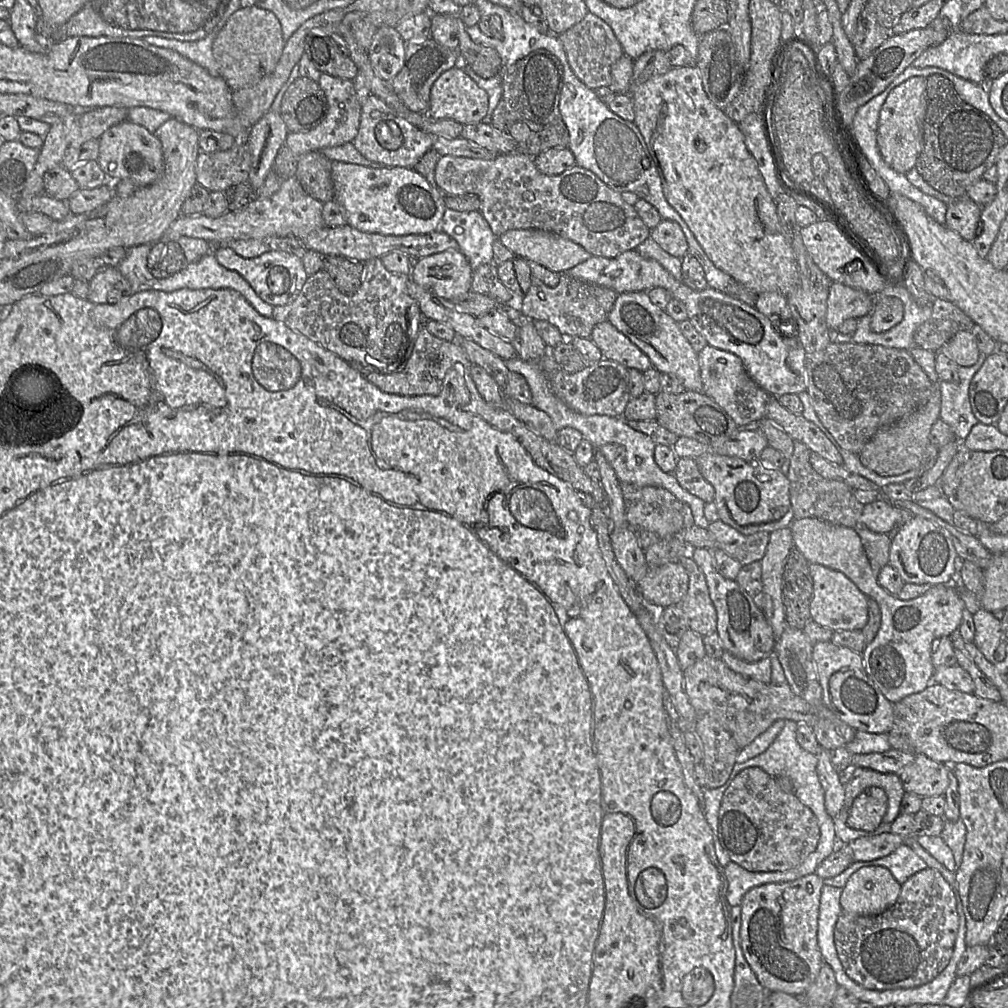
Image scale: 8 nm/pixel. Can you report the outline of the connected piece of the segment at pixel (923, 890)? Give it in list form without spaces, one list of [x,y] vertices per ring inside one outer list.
[[[927,867],[901,884],[897,901],[877,915],[841,912],[834,928],[834,944],[846,974],[870,990],[914,988],[936,978],[949,964],[959,928],[953,888],[936,869]]]

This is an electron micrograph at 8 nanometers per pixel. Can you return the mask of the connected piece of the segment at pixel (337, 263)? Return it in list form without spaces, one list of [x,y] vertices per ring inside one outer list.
[[[329,255],[324,258],[323,269],[342,293],[352,295],[359,290],[362,284],[365,264],[357,260]]]

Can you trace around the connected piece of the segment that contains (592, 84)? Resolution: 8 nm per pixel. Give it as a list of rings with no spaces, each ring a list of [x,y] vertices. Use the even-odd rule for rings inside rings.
[[[588,13],[578,24],[559,35],[571,69],[578,79],[590,89],[610,87],[613,65],[625,55],[611,27],[599,17]]]

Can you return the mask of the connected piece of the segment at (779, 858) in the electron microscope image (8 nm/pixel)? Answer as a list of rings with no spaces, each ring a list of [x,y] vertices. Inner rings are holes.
[[[762,768],[741,770],[723,794],[717,840],[730,860],[750,872],[785,872],[799,866],[817,848],[820,828],[814,813],[793,793],[780,788]]]

